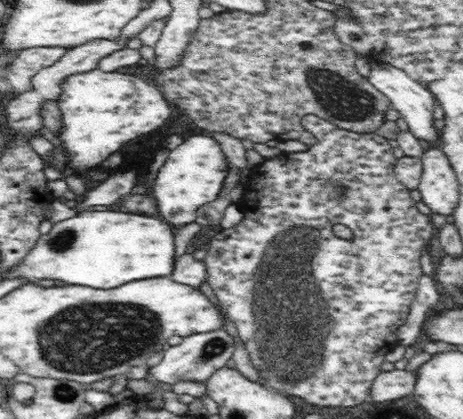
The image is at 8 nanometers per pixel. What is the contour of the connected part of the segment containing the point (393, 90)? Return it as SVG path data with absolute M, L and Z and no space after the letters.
M370 61L370 74L367 79L370 81L372 86L376 87L382 94L386 95L392 106L398 112L400 112L401 117L408 124L408 130L416 136L416 138L426 144L426 142L437 141L437 130L434 125L434 106L436 106L436 101L433 100L433 94L425 88L425 85L419 83L416 79L406 74L405 70L398 69L390 64L383 64L382 62Z

